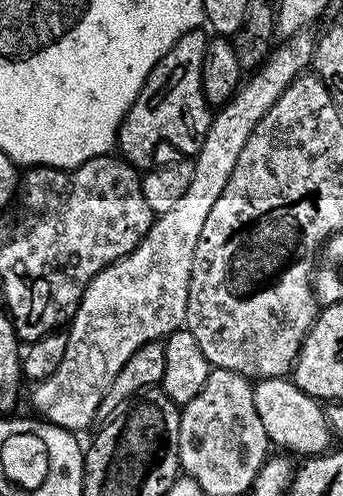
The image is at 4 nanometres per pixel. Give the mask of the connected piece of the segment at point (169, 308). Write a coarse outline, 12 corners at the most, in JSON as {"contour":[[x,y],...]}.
{"contour":[[295,33],[219,106],[194,179],[85,287],[48,424],[81,431],[126,359],[184,325],[194,247],[250,131],[311,66]]}

